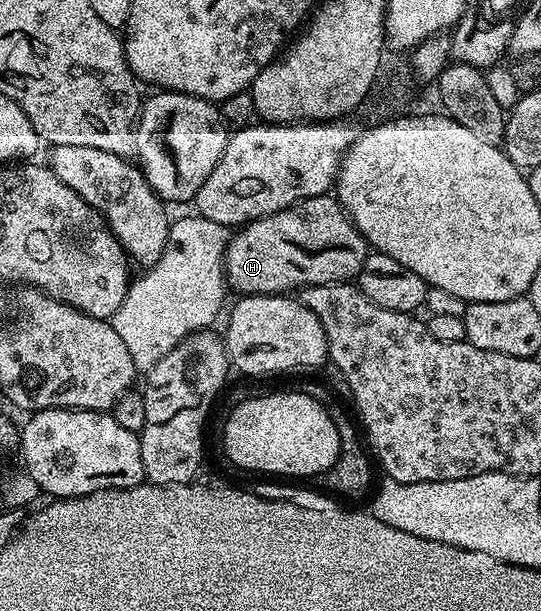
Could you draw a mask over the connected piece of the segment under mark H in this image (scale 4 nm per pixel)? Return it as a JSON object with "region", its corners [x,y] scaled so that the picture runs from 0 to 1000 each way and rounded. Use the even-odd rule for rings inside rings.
{"region":[[[590,318],[579,324],[562,324],[527,344],[494,350],[488,357],[471,357],[438,375],[421,391],[421,409],[414,414],[414,447],[423,470],[429,468],[444,484],[462,481],[530,483],[532,475],[553,476],[564,468],[640,462],[656,457],[673,427],[680,422],[684,404],[667,386],[662,373],[619,322]]]}

